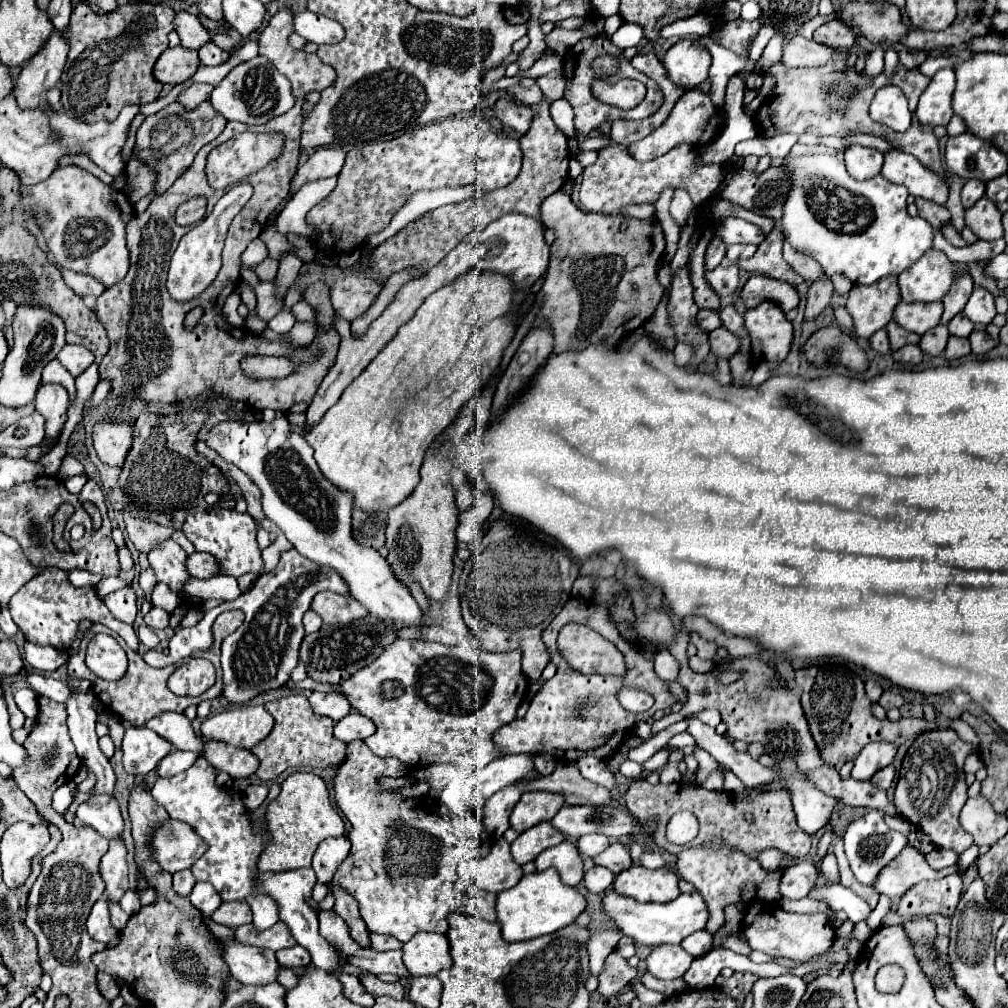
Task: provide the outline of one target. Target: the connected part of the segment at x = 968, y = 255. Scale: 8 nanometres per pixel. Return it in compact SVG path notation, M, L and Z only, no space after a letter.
M939 229L935 231L935 239L933 239L933 247L941 249L943 253L947 253L947 257L951 261L957 263L979 263L979 261L989 261L993 257L997 257L999 253L1003 253L1005 249L1005 239L997 239L997 241L975 241L973 245L967 247L953 247L945 241L945 237L939 233Z

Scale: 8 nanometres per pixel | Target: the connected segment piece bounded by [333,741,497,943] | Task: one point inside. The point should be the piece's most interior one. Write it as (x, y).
(420, 832)

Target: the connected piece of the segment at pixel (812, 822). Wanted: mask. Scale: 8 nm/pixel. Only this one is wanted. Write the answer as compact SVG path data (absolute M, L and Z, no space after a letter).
M761 755L757 761L765 767L779 767L779 773L783 775L783 779L787 783L785 787L793 795L797 823L807 835L815 835L821 827L825 827L829 823L833 809L837 805L837 799L827 797L813 783L809 783L805 779L805 775L801 775L797 771L797 767L791 759L779 763L777 759L771 759L769 755Z

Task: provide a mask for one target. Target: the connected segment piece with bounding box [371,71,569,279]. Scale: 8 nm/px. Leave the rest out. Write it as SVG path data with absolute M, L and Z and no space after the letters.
M551 71L543 77L537 79L537 85L545 93L545 101L539 105L533 105L535 117L531 123L531 129L521 137L521 151L523 151L523 167L519 175L515 177L513 183L507 187L495 189L485 195L475 195L467 201L455 203L455 205L445 205L439 207L427 215L423 215L419 221L409 223L403 231L399 231L395 237L387 239L383 245L375 249L371 255L373 269L387 279L391 273L401 271L411 265L421 265L423 271L429 267L437 265L467 233L473 229L485 229L491 221L499 219L505 213L525 213L525 215L535 215L539 217L539 205L541 201L551 195L553 191L561 189L565 179L567 179L567 163L569 163L569 145L567 145L567 135L557 129L549 115L549 101L559 99L565 91L565 77L563 71Z

